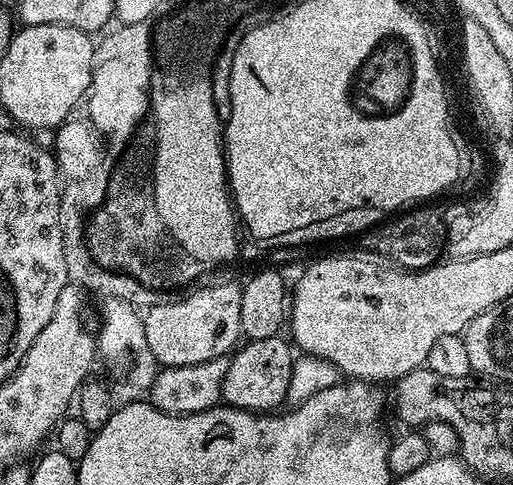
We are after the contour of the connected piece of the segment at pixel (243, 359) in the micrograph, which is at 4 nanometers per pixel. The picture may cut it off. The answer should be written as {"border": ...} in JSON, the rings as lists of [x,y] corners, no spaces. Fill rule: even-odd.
{"border":[[[279,336],[265,338],[264,340],[253,340],[244,343],[230,357],[222,394],[222,399],[230,407],[246,408],[248,412],[267,414],[278,409],[280,407],[280,405],[278,406],[279,403],[282,405],[286,401],[289,378],[293,374],[296,357],[291,356],[291,352],[293,353],[292,345],[286,339],[284,340]]]}

